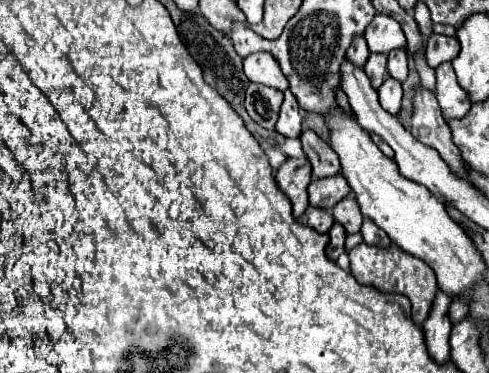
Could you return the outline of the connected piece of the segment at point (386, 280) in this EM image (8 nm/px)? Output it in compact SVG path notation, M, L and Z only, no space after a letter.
M364 242L358 244L356 248L352 248L348 252L348 258L350 258L350 270L360 284L368 284L368 286L376 286L378 290L398 292L398 294L408 296L412 302L414 322L420 326L426 320L434 294L436 294L436 276L426 262L422 262L420 258L416 258L412 254L406 254L396 244L392 244L388 248L380 248L380 246L370 246Z

